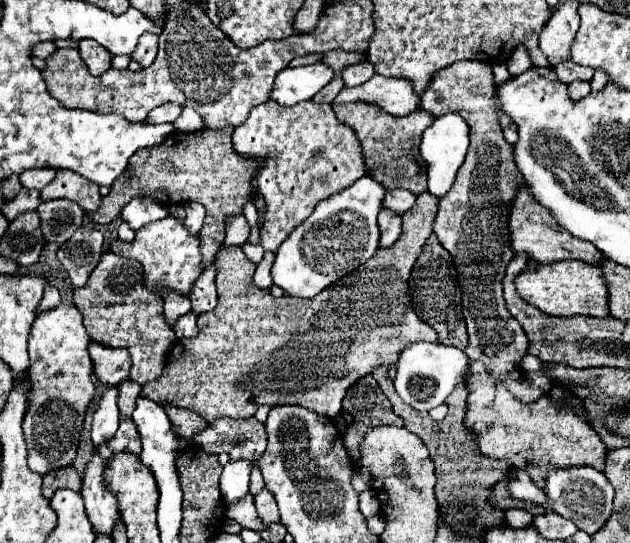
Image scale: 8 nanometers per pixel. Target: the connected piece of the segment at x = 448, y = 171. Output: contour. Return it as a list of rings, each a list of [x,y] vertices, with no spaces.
[[[447,114],[435,118],[435,122],[423,132],[423,140],[419,146],[419,152],[423,154],[423,160],[427,162],[427,174],[429,174],[429,192],[437,198],[443,198],[447,190],[451,188],[455,174],[459,166],[463,164],[465,154],[469,148],[469,126],[459,114]]]

